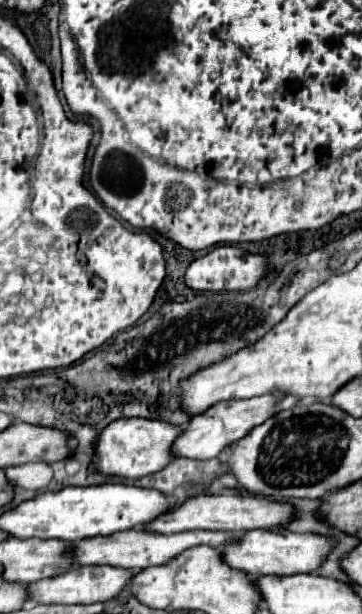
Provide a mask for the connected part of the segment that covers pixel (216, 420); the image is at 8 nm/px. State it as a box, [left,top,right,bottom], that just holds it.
[172,394,286,460]

